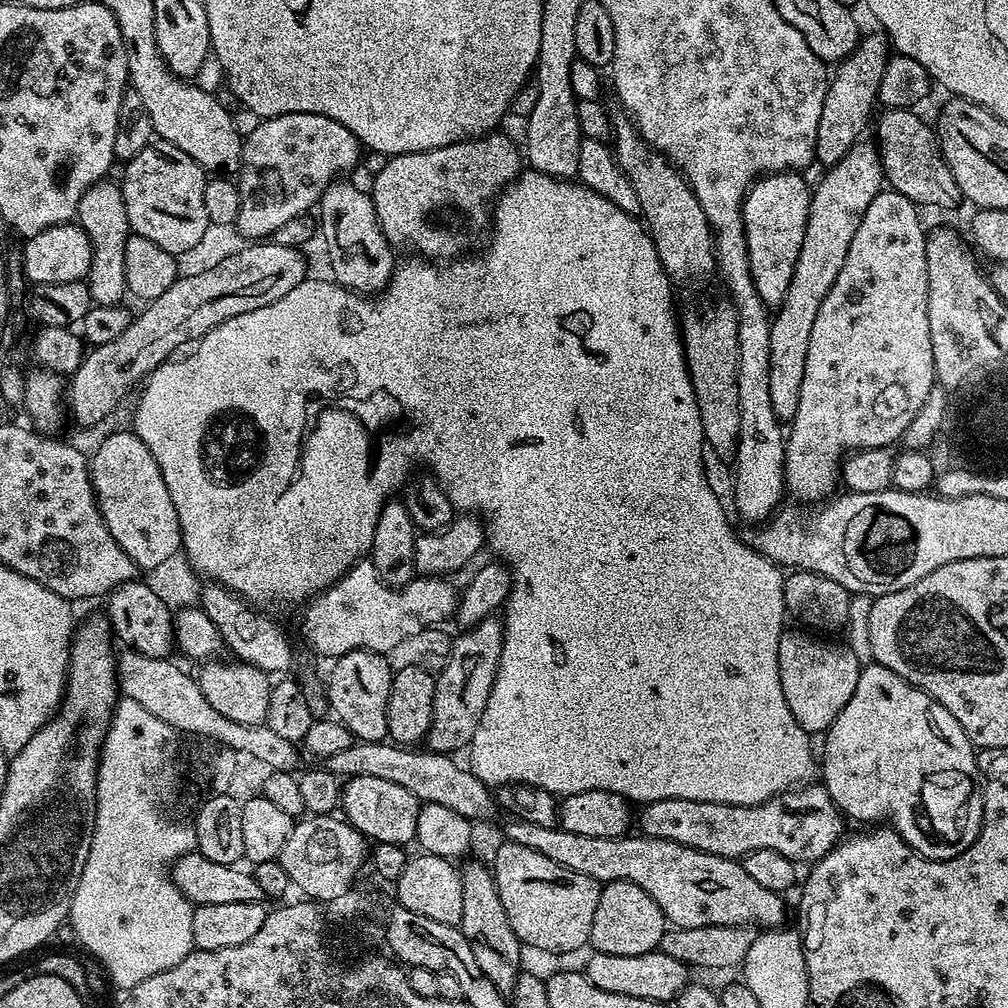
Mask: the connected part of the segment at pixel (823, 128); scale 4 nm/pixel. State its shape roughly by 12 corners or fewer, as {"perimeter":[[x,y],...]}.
{"perimeter":[[883,31],[835,65],[816,160],[861,143],[890,59]]}

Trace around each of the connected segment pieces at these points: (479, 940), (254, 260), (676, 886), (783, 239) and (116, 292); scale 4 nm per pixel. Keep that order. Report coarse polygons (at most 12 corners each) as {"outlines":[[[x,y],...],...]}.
{"outlines":[[[487,863],[460,868],[462,918],[482,974],[511,993],[520,940]],[[252,242],[177,278],[66,384],[84,428],[136,379],[309,275],[299,247]],[[513,819],[507,839],[601,885],[677,928],[785,923],[743,863],[643,834]],[[763,176],[744,199],[754,286],[769,309],[790,290],[810,184]],[[103,178],[76,207],[92,265],[86,283],[97,304],[128,292],[130,235],[124,190]]]}

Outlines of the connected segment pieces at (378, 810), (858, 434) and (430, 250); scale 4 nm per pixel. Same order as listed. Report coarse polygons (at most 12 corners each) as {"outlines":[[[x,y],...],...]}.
{"outlines":[[[351,777],[342,816],[376,844],[411,845],[421,801]],[[881,190],[822,298],[784,483],[903,437],[937,384],[919,207]],[[489,134],[383,161],[389,244],[451,262],[522,171]]]}

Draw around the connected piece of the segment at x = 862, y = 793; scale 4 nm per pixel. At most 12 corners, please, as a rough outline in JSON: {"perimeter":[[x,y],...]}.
{"perimeter":[[875,662],[823,740],[845,817],[918,855],[968,849],[978,752]]}

